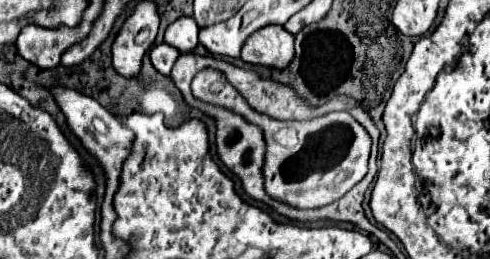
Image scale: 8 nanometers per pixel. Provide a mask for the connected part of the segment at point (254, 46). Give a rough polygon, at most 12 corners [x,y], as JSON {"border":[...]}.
{"border":[[283,25],[251,35],[241,59],[283,69],[295,35]]}

